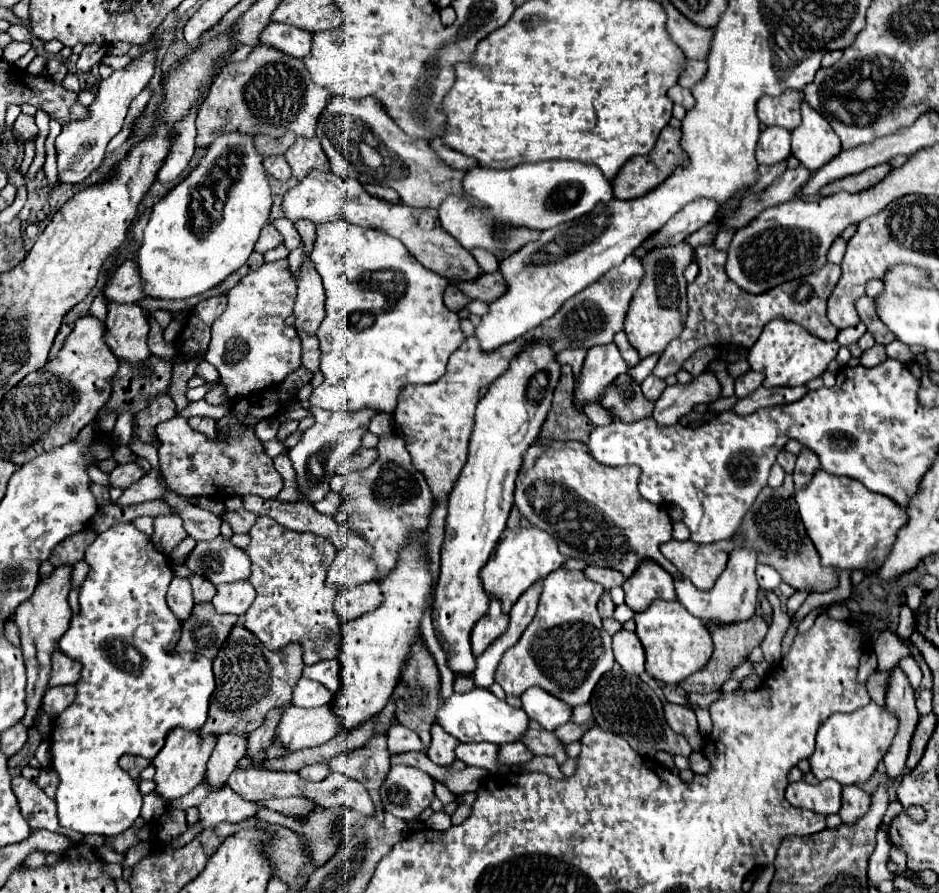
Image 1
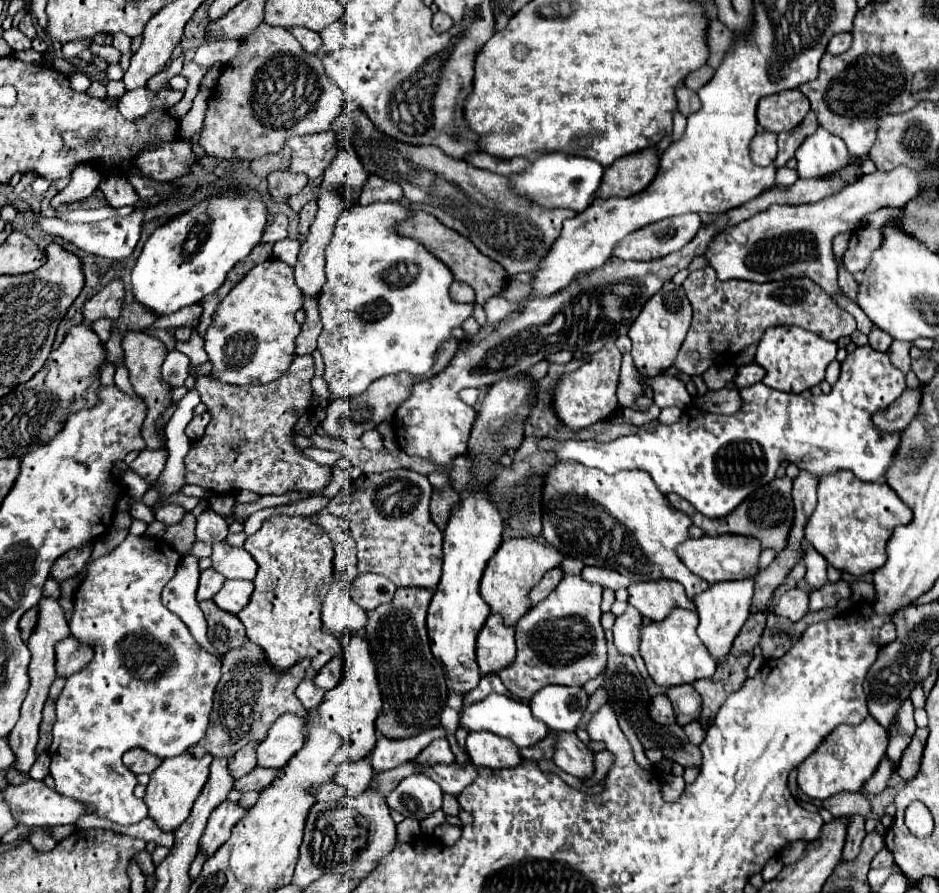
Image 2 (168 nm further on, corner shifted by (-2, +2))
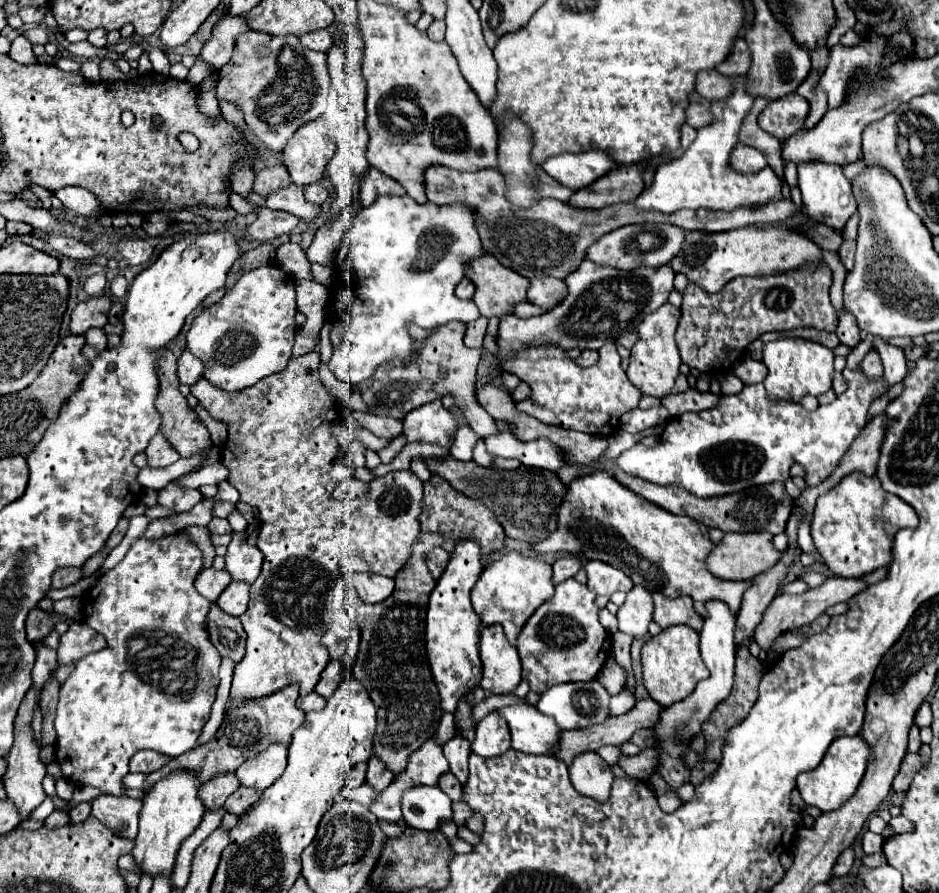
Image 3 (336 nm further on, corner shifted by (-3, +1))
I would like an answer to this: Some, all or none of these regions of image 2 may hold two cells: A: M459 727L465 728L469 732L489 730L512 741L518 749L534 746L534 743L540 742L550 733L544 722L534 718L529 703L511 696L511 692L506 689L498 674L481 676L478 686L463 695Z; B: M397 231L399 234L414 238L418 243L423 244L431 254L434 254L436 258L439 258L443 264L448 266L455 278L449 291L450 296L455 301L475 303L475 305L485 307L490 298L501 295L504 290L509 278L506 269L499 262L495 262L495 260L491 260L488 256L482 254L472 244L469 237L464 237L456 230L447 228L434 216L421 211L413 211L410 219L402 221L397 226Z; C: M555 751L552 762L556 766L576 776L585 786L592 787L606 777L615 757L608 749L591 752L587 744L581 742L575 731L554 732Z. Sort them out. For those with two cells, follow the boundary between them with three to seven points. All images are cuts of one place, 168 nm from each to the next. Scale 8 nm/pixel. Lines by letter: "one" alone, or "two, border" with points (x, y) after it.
A: two, border (510, 696), (492, 692), (481, 700), (463, 707)
B: two, border (455, 280), (463, 281), (470, 286), (474, 292), (475, 302)
C: two, border (595, 753), (593, 758), (594, 771), (583, 781)

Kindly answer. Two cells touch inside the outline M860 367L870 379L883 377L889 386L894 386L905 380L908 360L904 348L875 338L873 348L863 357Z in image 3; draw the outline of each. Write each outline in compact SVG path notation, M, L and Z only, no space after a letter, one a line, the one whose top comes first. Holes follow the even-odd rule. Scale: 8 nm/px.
M875 338L873 346L881 356L881 362L884 368L882 377L889 386L905 380L908 372L908 360L905 356L904 348L890 345L882 338Z
M874 346L868 351L865 357L863 357L860 367L870 379L882 377L884 368L881 362L881 356L879 356L879 352L877 352L877 349L875 349Z

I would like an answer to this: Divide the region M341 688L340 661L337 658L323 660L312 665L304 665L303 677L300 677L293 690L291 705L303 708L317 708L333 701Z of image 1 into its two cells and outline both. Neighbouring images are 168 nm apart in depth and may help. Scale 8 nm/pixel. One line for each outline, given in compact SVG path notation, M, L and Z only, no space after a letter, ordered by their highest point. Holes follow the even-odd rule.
M337 658L323 660L312 665L304 665L303 677L320 682L332 695L341 688L340 661Z
M300 677L293 690L291 705L303 708L317 708L333 701L334 695L320 682Z

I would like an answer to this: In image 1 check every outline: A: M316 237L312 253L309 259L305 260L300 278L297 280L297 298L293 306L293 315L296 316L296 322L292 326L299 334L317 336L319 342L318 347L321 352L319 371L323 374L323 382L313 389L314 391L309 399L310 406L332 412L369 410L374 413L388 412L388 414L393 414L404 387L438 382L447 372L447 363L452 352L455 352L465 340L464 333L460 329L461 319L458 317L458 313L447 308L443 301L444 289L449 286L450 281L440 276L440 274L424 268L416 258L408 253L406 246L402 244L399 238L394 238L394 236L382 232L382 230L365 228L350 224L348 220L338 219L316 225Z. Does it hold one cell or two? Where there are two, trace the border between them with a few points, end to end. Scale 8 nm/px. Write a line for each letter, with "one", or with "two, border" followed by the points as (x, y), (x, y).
A: two, border (309, 258), (321, 279), (324, 290), (324, 316), (315, 332), (316, 335)

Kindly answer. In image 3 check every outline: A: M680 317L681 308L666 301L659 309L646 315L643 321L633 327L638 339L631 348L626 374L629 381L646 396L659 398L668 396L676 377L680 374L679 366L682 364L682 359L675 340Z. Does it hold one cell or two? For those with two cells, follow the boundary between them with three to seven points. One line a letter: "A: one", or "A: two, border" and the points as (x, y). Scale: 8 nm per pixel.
A: one

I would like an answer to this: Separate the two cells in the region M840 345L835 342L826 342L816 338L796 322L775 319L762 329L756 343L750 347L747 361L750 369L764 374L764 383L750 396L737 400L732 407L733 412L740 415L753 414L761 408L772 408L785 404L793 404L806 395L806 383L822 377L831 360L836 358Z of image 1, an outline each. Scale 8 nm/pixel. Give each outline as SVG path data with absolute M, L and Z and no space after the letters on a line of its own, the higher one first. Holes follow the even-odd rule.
M775 319L764 326L758 340L749 349L747 361L751 370L764 374L763 385L766 388L803 386L814 378L822 377L840 347L835 341L816 338L796 322Z
M760 385L750 396L737 400L732 407L733 412L740 415L753 414L761 408L772 408L785 404L793 404L801 400L808 390L806 385L796 387L769 387Z

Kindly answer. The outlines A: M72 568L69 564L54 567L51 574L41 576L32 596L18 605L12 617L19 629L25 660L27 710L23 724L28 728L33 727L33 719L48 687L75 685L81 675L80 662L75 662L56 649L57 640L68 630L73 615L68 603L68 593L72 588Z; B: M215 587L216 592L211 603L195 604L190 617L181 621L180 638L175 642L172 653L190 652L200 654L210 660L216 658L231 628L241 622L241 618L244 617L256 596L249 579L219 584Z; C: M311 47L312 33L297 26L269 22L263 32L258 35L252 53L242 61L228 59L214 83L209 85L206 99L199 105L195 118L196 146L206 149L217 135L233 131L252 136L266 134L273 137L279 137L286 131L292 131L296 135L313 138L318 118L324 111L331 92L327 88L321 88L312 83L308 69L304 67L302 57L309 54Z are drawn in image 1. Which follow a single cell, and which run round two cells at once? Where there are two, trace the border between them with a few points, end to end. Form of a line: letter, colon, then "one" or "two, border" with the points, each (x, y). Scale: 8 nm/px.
A: two, border (56, 651), (50, 657), (50, 670), (47, 682), (49, 686)
B: two, border (212, 603), (212, 606), (220, 613), (232, 613), (240, 618)
C: two, border (257, 43), (274, 47), (285, 55), (301, 59)

